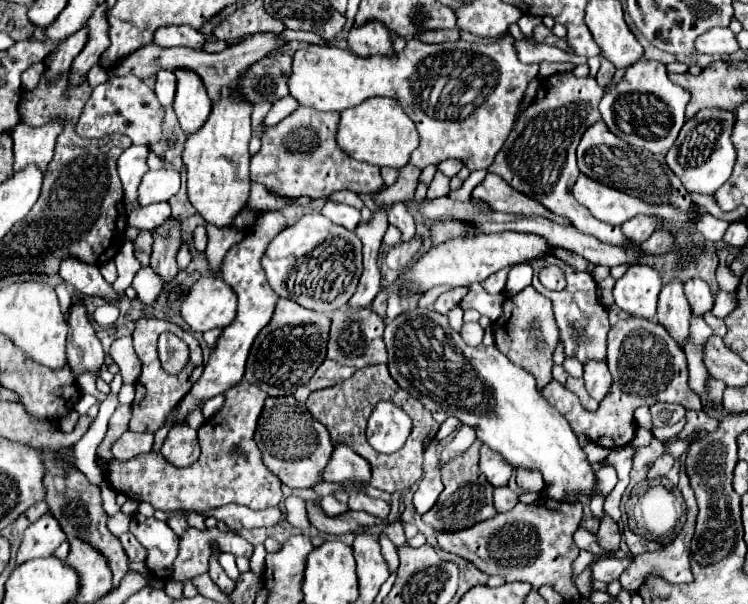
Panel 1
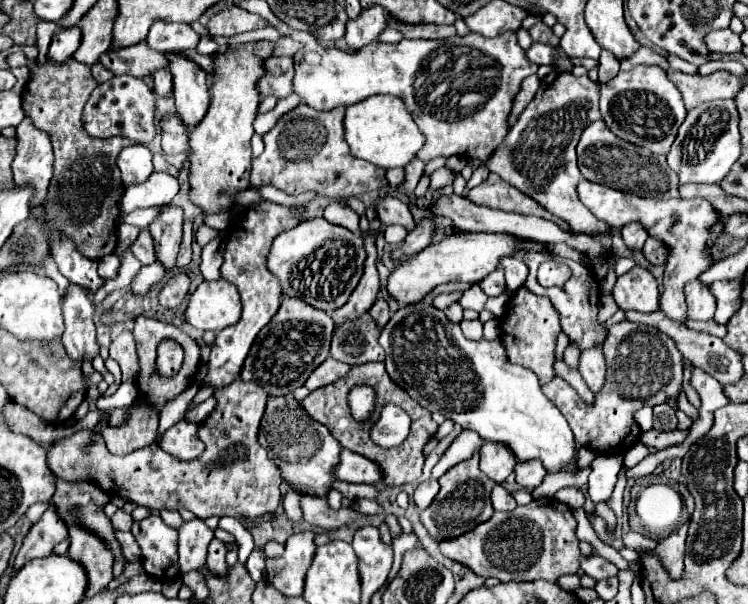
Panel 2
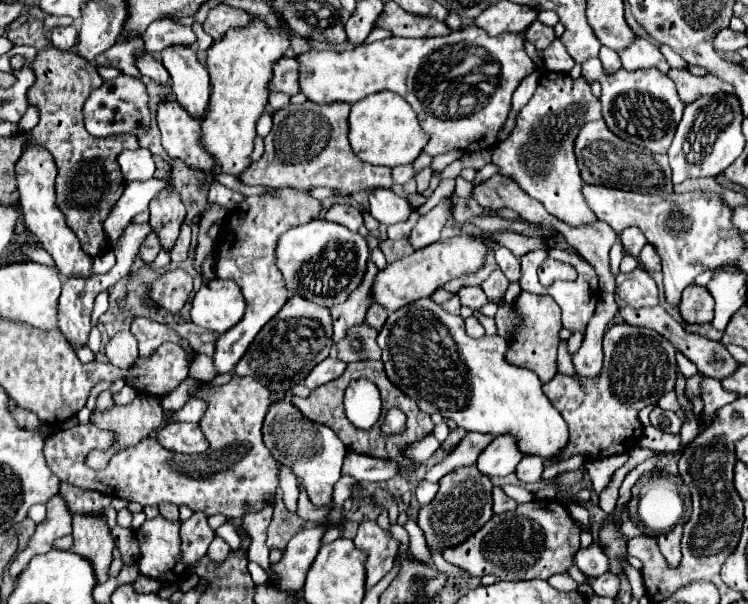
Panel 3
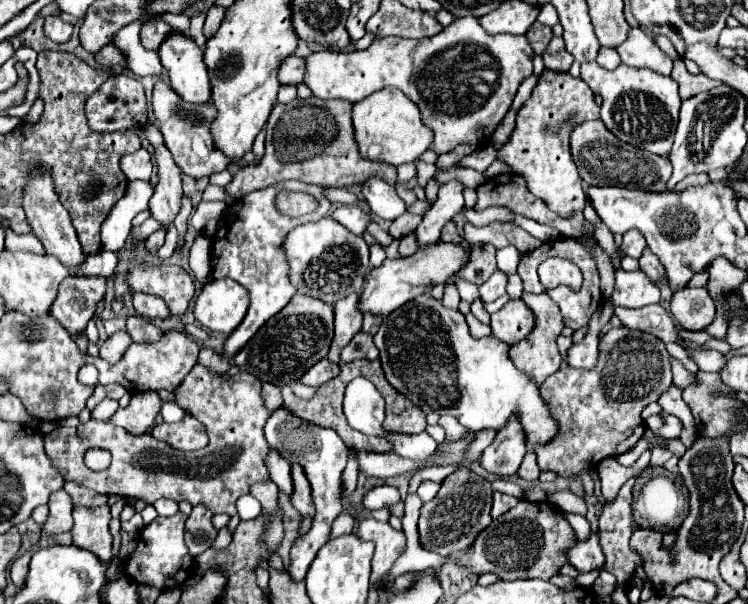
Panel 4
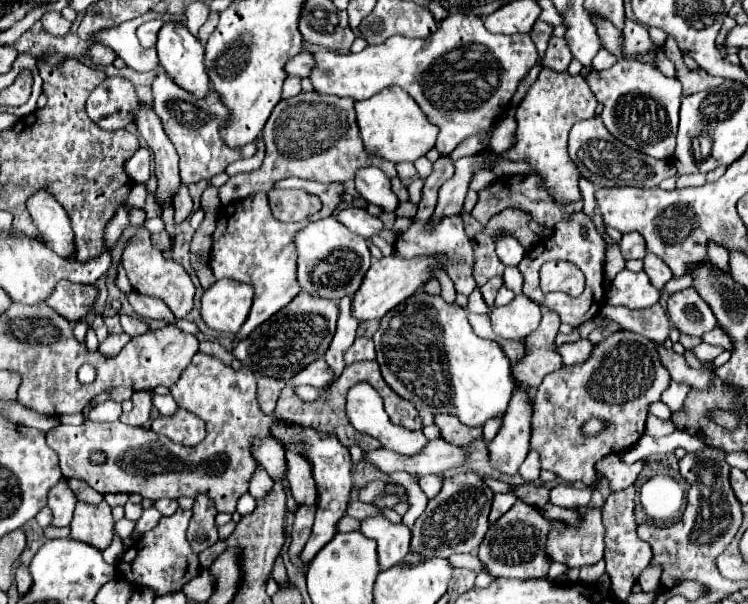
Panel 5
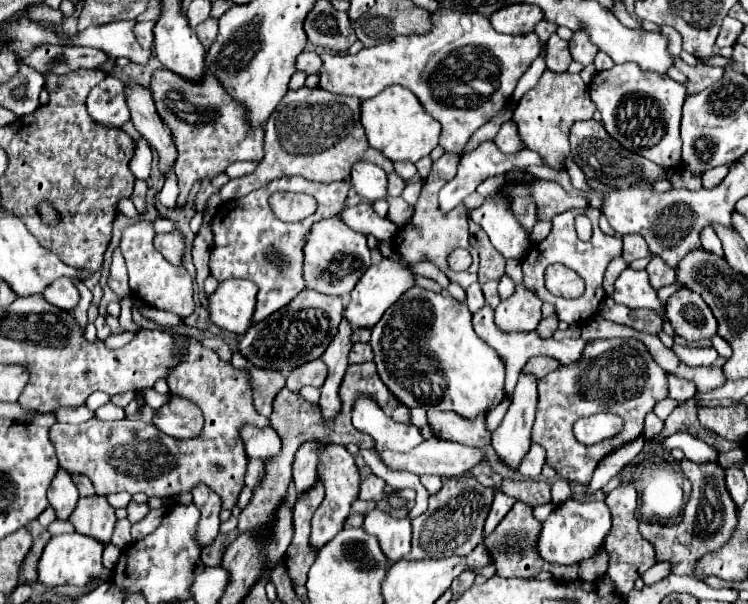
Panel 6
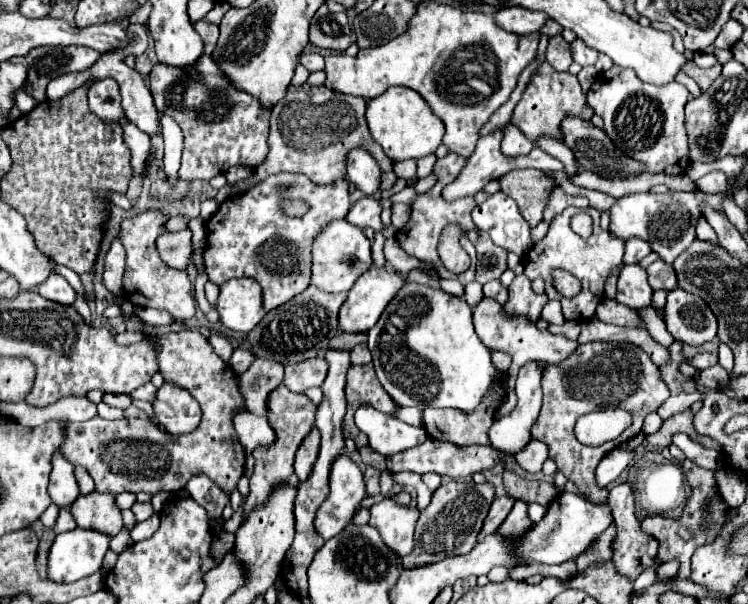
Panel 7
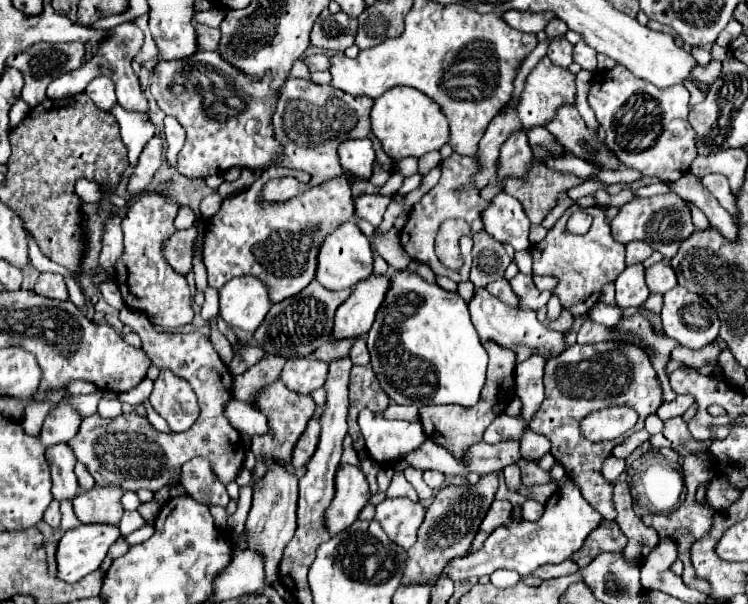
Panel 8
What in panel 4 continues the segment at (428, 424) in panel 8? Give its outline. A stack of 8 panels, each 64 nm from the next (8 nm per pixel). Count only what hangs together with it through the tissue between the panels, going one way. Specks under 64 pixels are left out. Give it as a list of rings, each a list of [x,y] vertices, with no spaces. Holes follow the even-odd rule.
[[[440,416],[438,424],[446,430],[446,442],[458,442],[462,438],[466,438],[470,432],[468,428],[464,428],[456,418],[452,416]]]

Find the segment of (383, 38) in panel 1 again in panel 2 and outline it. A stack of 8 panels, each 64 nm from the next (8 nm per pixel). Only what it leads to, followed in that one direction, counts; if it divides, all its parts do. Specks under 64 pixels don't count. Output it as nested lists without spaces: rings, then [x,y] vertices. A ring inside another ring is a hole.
[[[362,8],[362,12],[346,24],[346,44],[352,50],[360,50],[364,44],[374,42],[386,28],[384,8]]]

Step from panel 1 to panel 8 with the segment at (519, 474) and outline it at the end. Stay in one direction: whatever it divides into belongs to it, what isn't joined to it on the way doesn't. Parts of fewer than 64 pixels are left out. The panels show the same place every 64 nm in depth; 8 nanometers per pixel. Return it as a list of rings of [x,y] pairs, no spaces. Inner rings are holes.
[[[526,426],[526,432],[521,440],[521,458],[536,462],[546,452],[550,452],[550,440],[546,436],[540,436]]]

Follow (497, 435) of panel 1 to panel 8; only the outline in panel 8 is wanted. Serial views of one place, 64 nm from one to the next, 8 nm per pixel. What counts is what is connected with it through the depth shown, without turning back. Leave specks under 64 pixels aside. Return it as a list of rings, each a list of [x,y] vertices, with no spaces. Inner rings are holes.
[[[398,270],[390,276],[390,288],[386,292],[380,312],[368,332],[370,364],[380,382],[380,388],[394,404],[460,404],[474,406],[480,398],[480,390],[486,380],[488,354],[478,338],[476,328],[468,316],[468,304],[458,292],[442,290],[438,284],[426,282],[422,276],[410,270]]]

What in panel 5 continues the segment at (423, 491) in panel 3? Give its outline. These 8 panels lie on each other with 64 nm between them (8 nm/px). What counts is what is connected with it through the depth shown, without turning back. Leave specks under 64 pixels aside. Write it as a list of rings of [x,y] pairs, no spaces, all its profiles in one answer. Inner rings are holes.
[[[420,476],[420,488],[428,498],[434,498],[442,488],[442,478],[438,476]]]

